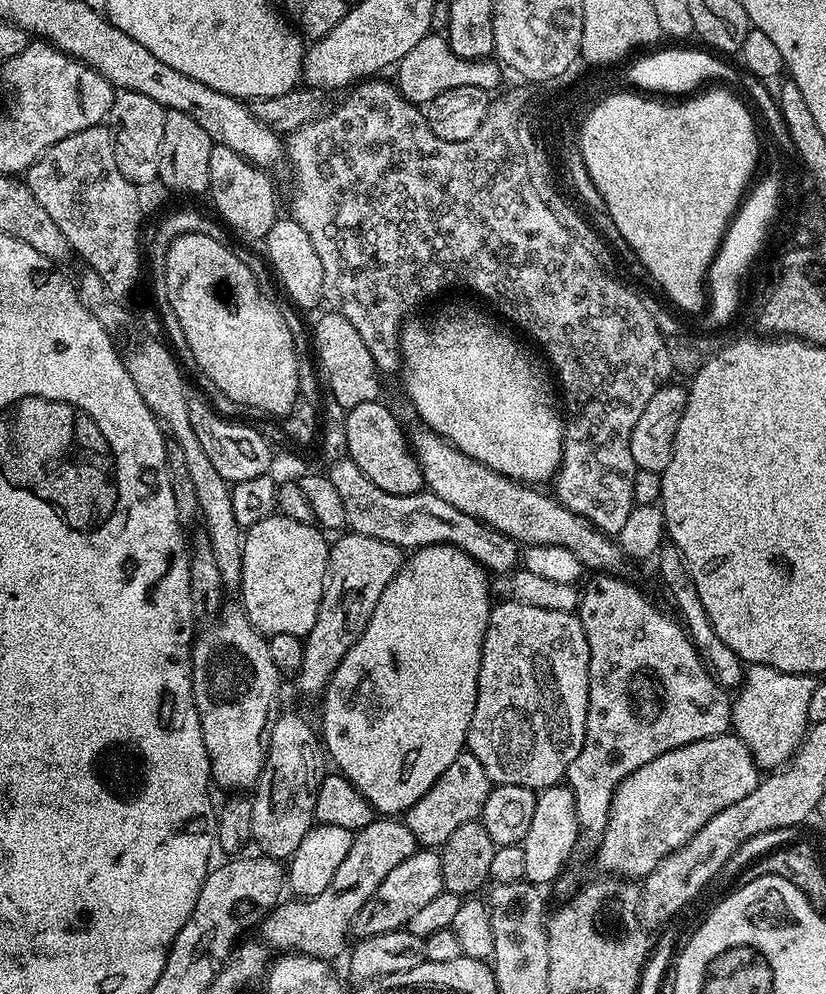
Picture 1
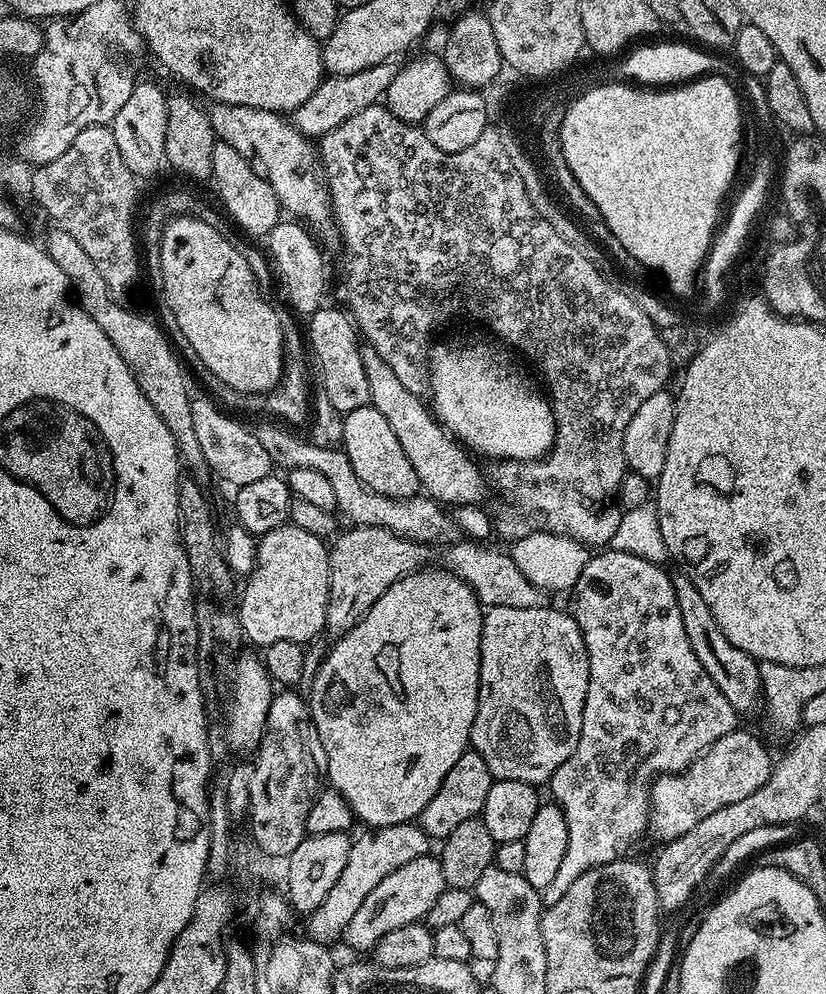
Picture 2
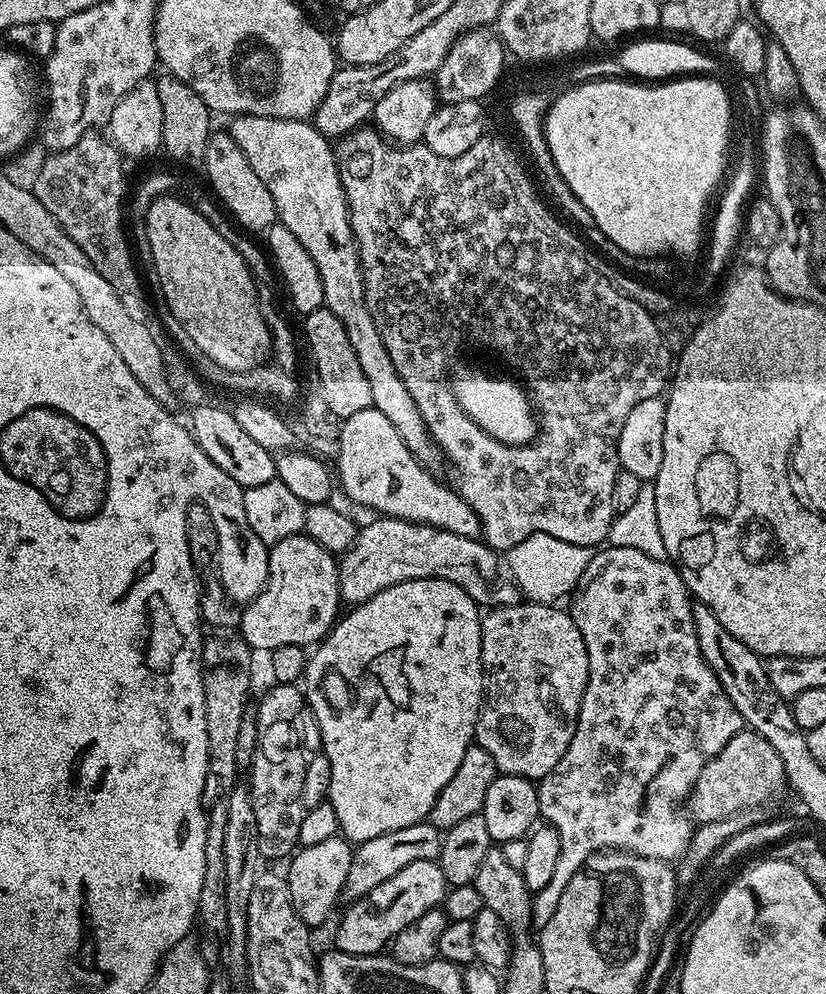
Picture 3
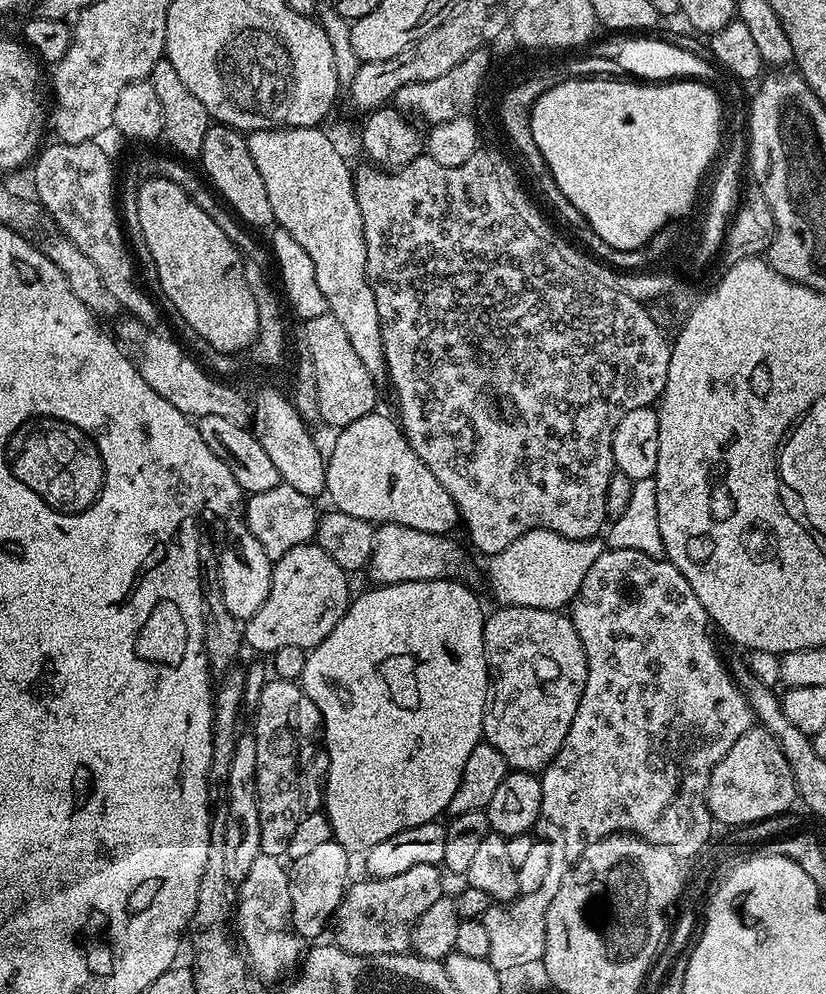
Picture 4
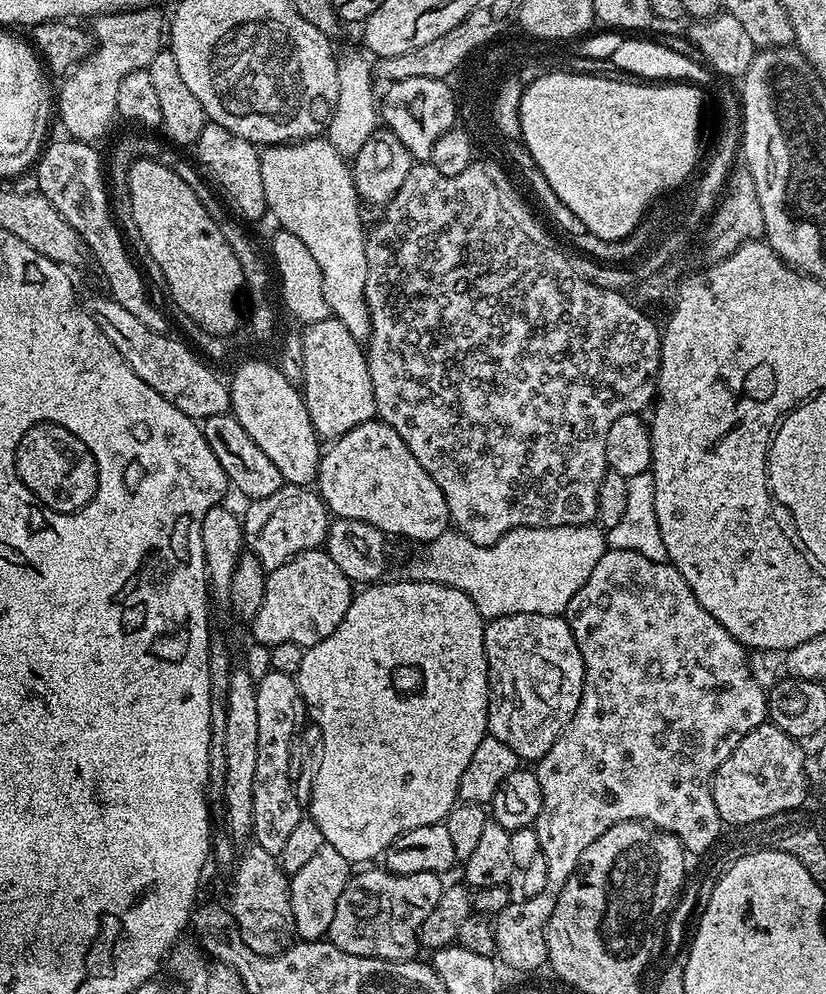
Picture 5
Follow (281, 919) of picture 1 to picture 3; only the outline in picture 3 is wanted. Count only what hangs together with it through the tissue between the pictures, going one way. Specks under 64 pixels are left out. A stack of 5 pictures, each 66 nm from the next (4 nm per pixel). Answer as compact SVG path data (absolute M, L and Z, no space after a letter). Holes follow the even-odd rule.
M425 822L414 826L402 826L402 830L390 830L390 834L378 834L378 838L370 838L355 845L350 862L350 874L346 874L343 899L351 902L370 894L374 886L382 886L386 878L394 878L394 874L398 874L398 870L406 870L410 862L439 861L441 839L441 829Z

